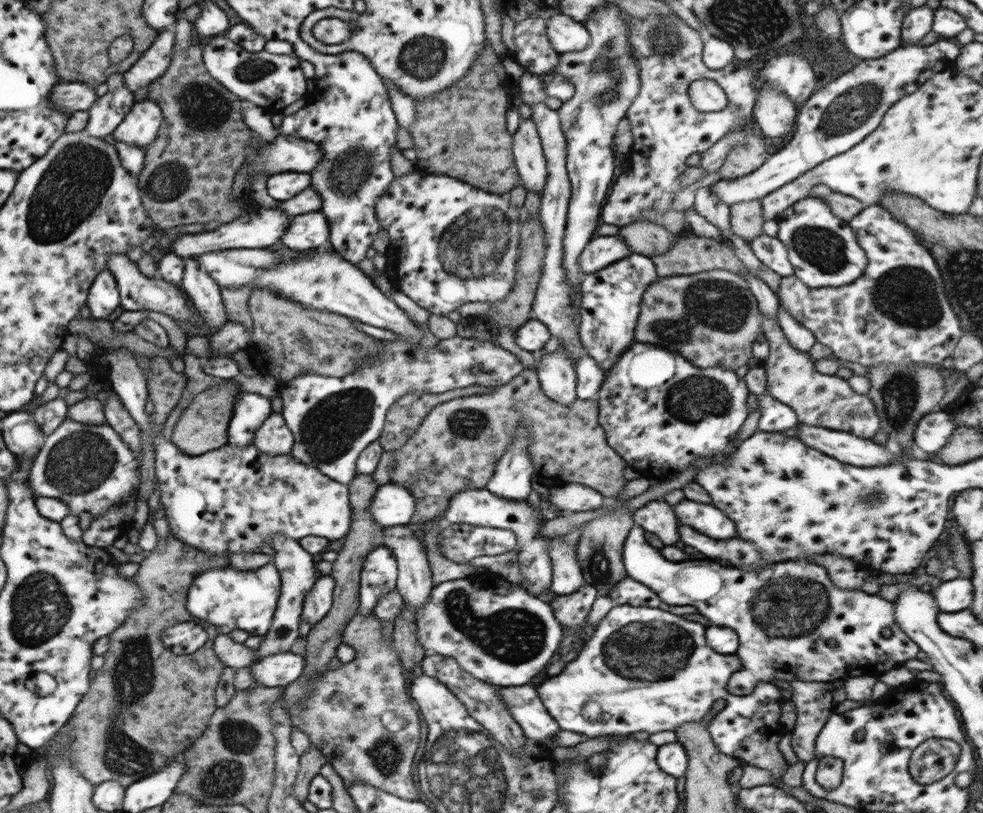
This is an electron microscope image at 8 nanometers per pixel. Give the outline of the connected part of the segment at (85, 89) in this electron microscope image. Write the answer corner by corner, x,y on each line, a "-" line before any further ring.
62,82
53,86
49,100
65,114
88,110
96,102
95,89
82,82

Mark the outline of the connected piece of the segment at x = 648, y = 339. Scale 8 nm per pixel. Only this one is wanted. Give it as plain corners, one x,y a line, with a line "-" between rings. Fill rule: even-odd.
716,269
684,276
664,276
653,282
642,297
634,338
635,342
656,345
668,352
681,354
698,368
720,367
736,371
753,356
754,341
763,334
761,318
756,297
748,283
736,273

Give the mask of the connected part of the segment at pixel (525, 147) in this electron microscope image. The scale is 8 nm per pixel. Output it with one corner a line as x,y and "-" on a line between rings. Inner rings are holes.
531,118
524,119
512,137
515,168
521,185
542,196
548,171
537,126

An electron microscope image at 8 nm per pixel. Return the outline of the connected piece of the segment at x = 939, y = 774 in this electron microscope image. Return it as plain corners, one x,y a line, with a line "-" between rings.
928,739
911,754
909,772
917,784
930,785
954,771
961,746
948,739

